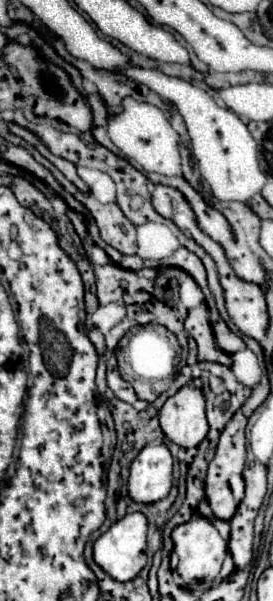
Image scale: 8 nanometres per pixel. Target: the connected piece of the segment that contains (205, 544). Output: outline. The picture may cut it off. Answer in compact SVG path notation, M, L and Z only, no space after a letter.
M193 516L187 524L179 524L179 528L171 534L175 552L179 556L177 572L185 580L185 584L197 582L197 580L217 580L221 564L227 556L227 542L219 536L217 528L203 516Z

